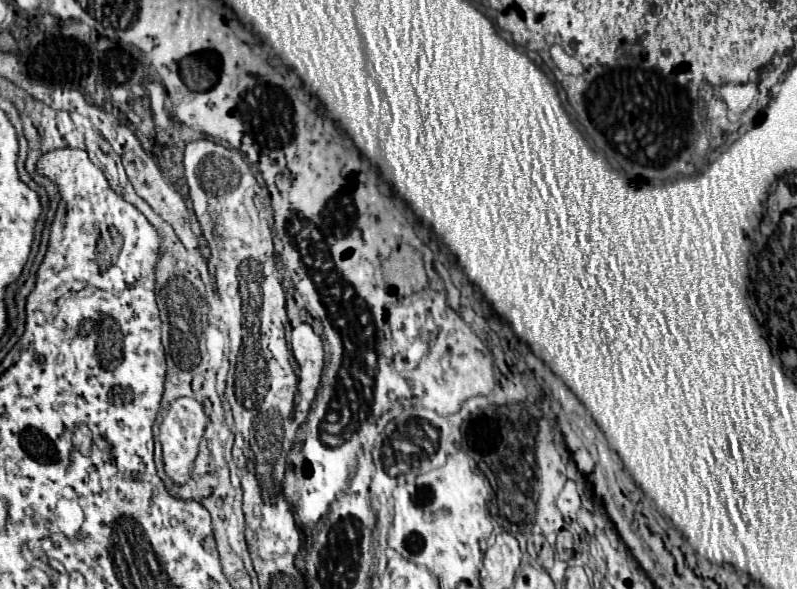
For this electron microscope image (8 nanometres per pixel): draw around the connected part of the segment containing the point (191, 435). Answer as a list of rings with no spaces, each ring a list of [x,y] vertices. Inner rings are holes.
[[[179,398],[175,402],[171,402],[171,406],[163,412],[163,422],[161,422],[161,446],[163,446],[163,462],[165,462],[165,470],[167,476],[177,482],[183,484],[189,476],[189,470],[193,466],[193,460],[197,456],[197,448],[199,448],[199,440],[203,436],[207,424],[207,416],[203,412],[203,406],[193,400],[193,398]]]

